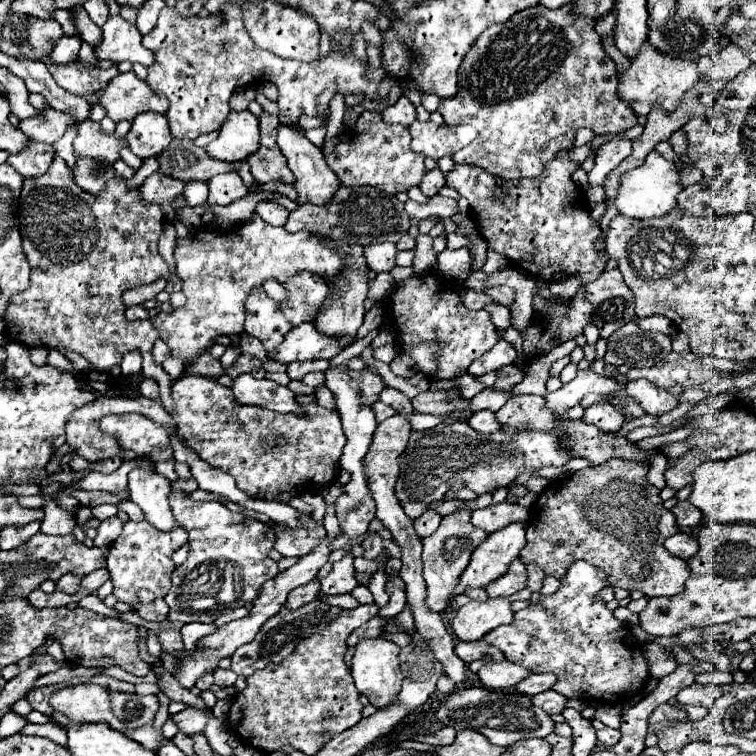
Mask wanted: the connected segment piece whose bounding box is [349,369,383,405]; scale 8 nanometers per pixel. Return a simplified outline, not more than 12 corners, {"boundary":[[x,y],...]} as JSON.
{"boundary":[[369,369],[349,371],[361,385],[361,403],[379,399],[383,381]]}

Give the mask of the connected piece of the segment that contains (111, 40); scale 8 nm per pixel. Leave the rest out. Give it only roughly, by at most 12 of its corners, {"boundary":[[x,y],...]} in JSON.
{"boundary":[[109,17],[93,47],[99,61],[153,65],[141,33],[121,17]]}

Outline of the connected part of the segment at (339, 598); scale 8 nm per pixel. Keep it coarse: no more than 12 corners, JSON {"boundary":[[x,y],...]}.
{"boundary":[[349,593],[333,596],[320,594],[329,605],[337,605],[345,610],[360,606]]}

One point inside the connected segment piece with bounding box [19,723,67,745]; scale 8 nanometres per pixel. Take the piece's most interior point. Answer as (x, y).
(56, 733)

